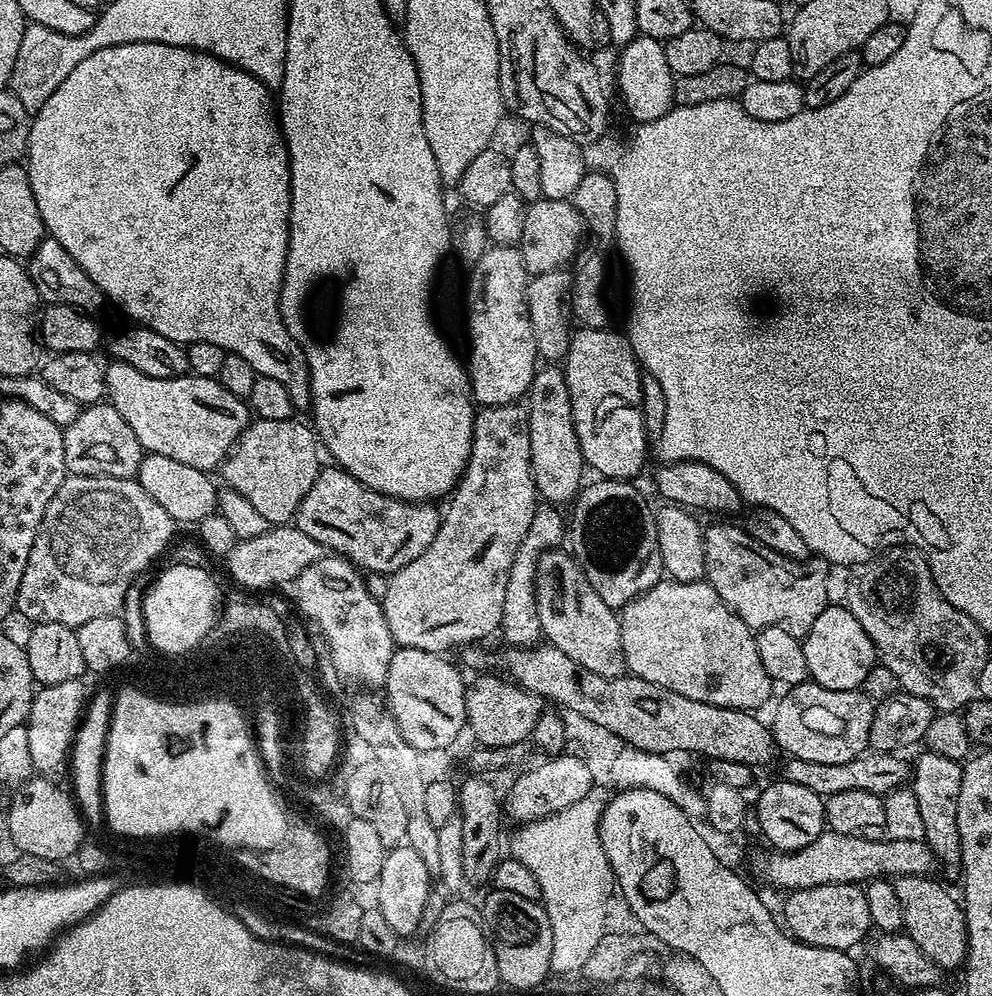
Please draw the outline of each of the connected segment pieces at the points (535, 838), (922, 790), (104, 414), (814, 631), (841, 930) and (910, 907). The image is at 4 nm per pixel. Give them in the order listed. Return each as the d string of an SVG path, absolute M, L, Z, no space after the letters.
M600 784L570 807L545 820L521 823L510 840L509 857L521 862L536 877L541 903L550 920L554 946L551 950L552 968L566 968L579 973L592 951L602 928L604 900L610 890L612 864L605 854L600 838L600 816L610 798L609 791Z
M921 751L910 772L910 789L917 799L919 813L925 827L923 841L928 845L933 857L948 868L960 868L962 846L958 838L958 793L962 791L961 761L942 757L941 754Z
M107 402L81 407L78 418L63 429L63 434L66 466L74 476L113 476L131 480L139 473L146 455L134 430L126 426L126 418Z
M829 603L827 608L818 614L814 626L802 638L806 656L808 675L815 683L830 690L857 691L863 685L870 670L878 664L876 648L870 642L866 630L862 630L862 622L850 614L847 606Z
M827 884L789 891L784 900L782 924L793 940L815 948L833 948L848 952L863 941L872 928L870 906L866 906L864 888L854 884Z
M931 875L897 876L894 883L898 902L902 902L904 915L903 931L922 950L922 954L941 968L959 969L968 954L968 927L964 924L964 910L959 899L956 900Z

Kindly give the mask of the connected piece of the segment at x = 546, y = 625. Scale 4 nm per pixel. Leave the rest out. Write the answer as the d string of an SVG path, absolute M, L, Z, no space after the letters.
M568 550L543 552L536 564L536 609L543 639L553 644L578 666L613 680L625 675L622 630L617 609L602 602L598 590L590 586L579 560Z

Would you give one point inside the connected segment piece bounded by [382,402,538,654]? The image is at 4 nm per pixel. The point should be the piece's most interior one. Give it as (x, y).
(453, 594)

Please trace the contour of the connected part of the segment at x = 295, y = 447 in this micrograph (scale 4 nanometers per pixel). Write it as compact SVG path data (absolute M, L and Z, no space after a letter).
M299 418L286 421L253 419L222 465L224 484L250 500L270 526L284 526L295 517L298 506L318 478L322 448L311 427Z

